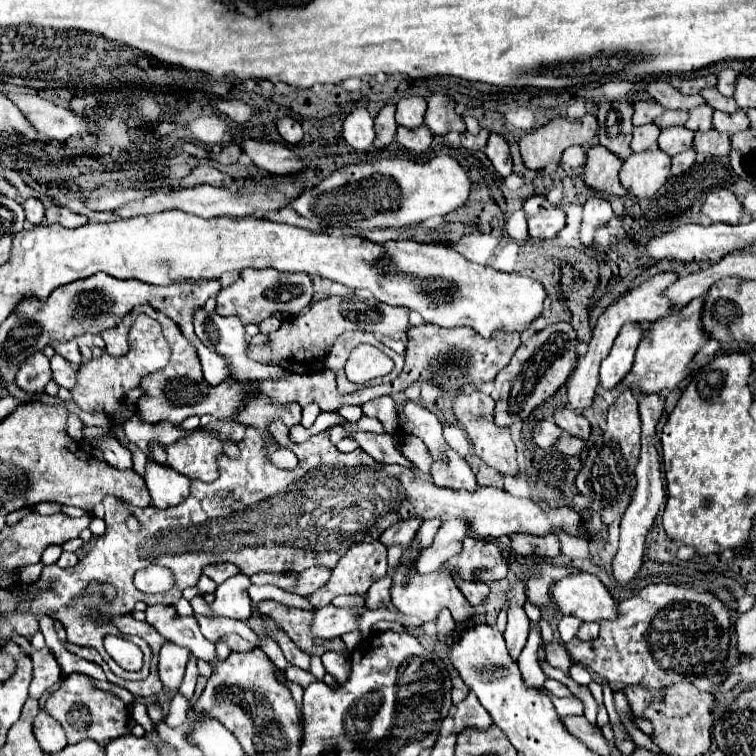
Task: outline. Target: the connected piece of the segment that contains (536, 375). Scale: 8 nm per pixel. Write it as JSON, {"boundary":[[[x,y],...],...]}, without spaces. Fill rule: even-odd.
{"boundary":[[[554,323],[534,333],[526,343],[522,343],[512,361],[498,373],[494,401],[494,421],[498,427],[510,427],[512,423],[524,421],[532,409],[552,397],[560,385],[566,383],[568,375],[576,365],[576,331],[568,323]]]}

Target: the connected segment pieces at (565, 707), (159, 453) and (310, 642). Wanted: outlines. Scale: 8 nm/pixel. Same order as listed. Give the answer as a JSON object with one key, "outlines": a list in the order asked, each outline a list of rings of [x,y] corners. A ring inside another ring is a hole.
{"outlines":[[[[541,687],[540,690],[542,693],[551,698],[552,703],[554,703],[554,707],[556,707],[556,711],[558,711],[562,717],[566,717],[566,715],[582,715],[584,705],[582,705],[582,701],[580,701],[578,697],[566,697],[566,699],[558,699],[558,697],[550,695],[550,693],[548,693],[544,687]]],[[[150,443],[148,449],[150,449],[150,453],[148,453],[148,459],[150,459],[150,461],[168,465],[168,463],[166,463],[166,451],[164,451],[164,445],[160,445],[160,443]]],[[[260,601],[254,607],[258,613],[262,613],[262,617],[270,617],[300,649],[306,649],[308,655],[314,655],[314,653],[322,655],[324,651],[338,651],[338,653],[346,651],[344,641],[340,637],[322,641],[318,645],[316,637],[308,629],[310,621],[314,619],[312,611],[292,609],[292,607],[286,607],[282,603],[276,603],[276,601]]]]}

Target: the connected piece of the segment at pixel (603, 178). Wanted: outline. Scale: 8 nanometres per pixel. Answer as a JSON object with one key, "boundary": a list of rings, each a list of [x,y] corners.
{"boundary":[[[602,145],[590,147],[582,181],[586,183],[586,187],[594,191],[604,191],[616,197],[624,197],[626,193],[618,181],[620,165],[622,165],[620,157],[616,157],[614,153],[608,153],[608,149],[604,149]]]}

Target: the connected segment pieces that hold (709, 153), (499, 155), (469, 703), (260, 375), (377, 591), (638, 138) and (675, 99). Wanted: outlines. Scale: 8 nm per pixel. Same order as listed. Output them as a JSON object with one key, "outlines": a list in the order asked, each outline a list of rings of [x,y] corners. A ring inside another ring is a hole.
{"outlines":[[[[710,129],[708,133],[694,135],[694,149],[696,153],[702,153],[706,157],[722,157],[730,153],[730,141],[726,135],[716,133],[716,129]]],[[[492,133],[492,135],[490,135],[488,145],[486,145],[484,153],[488,155],[488,159],[490,159],[492,167],[496,169],[496,173],[498,173],[502,179],[506,179],[506,177],[512,173],[510,149],[508,149],[508,143],[506,143],[500,135],[496,135],[496,133]]],[[[470,691],[460,705],[456,705],[454,713],[454,733],[460,733],[466,727],[480,727],[488,729],[492,725],[492,717],[488,717],[488,711],[480,705],[476,695]]],[[[204,309],[196,311],[194,317],[194,327],[196,327],[196,337],[210,349],[214,349],[218,355],[222,355],[228,365],[232,365],[232,373],[230,377],[236,377],[236,381],[248,381],[248,379],[276,379],[280,377],[286,369],[282,367],[270,367],[270,365],[260,365],[256,361],[252,361],[246,351],[248,351],[248,339],[246,339],[246,331],[244,325],[240,323],[238,317],[220,317],[216,313],[206,313]]],[[[388,569],[386,577],[374,581],[368,589],[368,605],[370,609],[380,609],[390,603],[390,585],[392,585],[392,571]]],[[[648,123],[648,125],[640,125],[640,127],[634,127],[634,133],[632,133],[632,143],[630,143],[630,149],[634,153],[642,153],[646,149],[652,149],[656,145],[656,139],[660,135],[660,129],[654,125],[654,123]]],[[[654,81],[648,85],[648,93],[664,107],[664,109],[684,109],[690,111],[698,105],[704,105],[706,101],[700,95],[682,95],[678,89],[674,89],[666,81]]]]}

